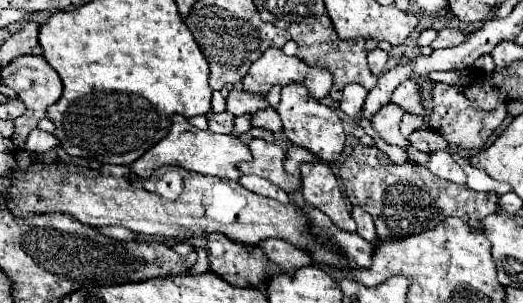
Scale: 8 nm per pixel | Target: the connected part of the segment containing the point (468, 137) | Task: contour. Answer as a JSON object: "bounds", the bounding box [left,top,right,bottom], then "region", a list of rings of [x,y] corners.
{"bounds":[428,83,506,149],"region":[[[434,83],[432,89],[432,107],[428,111],[428,125],[438,131],[450,145],[458,149],[482,149],[492,131],[504,121],[506,117],[506,105],[498,105],[490,111],[478,109],[474,101],[466,99],[462,93],[462,87],[446,85],[446,83]]]}

